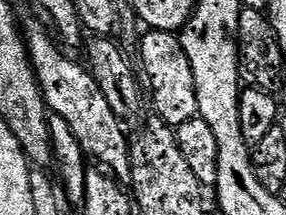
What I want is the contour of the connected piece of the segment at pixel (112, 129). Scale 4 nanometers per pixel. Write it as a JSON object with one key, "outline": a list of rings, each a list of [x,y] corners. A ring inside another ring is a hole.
{"outline":[[[38,21],[24,25],[24,40],[47,110],[67,121],[68,127],[72,127],[72,135],[76,135],[80,147],[91,162],[109,171],[119,182],[129,182],[131,138],[126,137],[122,130],[125,129],[124,123],[116,111],[112,111],[108,99],[104,99],[104,91],[100,91],[89,68],[82,63],[77,65],[72,58],[65,57],[63,46],[56,40],[55,34],[50,31],[46,33],[45,27]]]}

